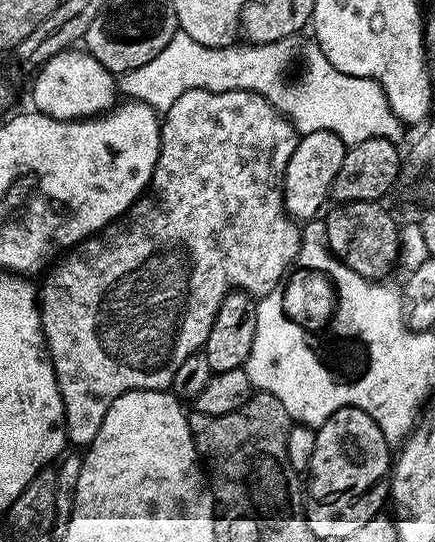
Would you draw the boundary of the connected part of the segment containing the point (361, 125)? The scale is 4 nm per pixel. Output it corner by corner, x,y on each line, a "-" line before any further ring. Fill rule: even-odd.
177,30
165,49
138,69
132,69
117,78
117,92
132,101
149,104
158,113
167,113
171,105
178,101
190,89
206,89
207,91
253,91
266,97
274,106
279,107
291,119
300,135
309,135
319,131
329,131
339,137
346,145
361,143
374,137
382,137
393,141
406,131
405,124
390,109
390,101
380,84
366,77
350,77
350,73
342,73
326,61
322,49
315,41
304,40
303,34
291,35
282,41
260,43
257,45
233,45
231,47
207,47
198,45
194,37
182,30
-
301,55
304,58
304,72
297,83
288,87
288,66

